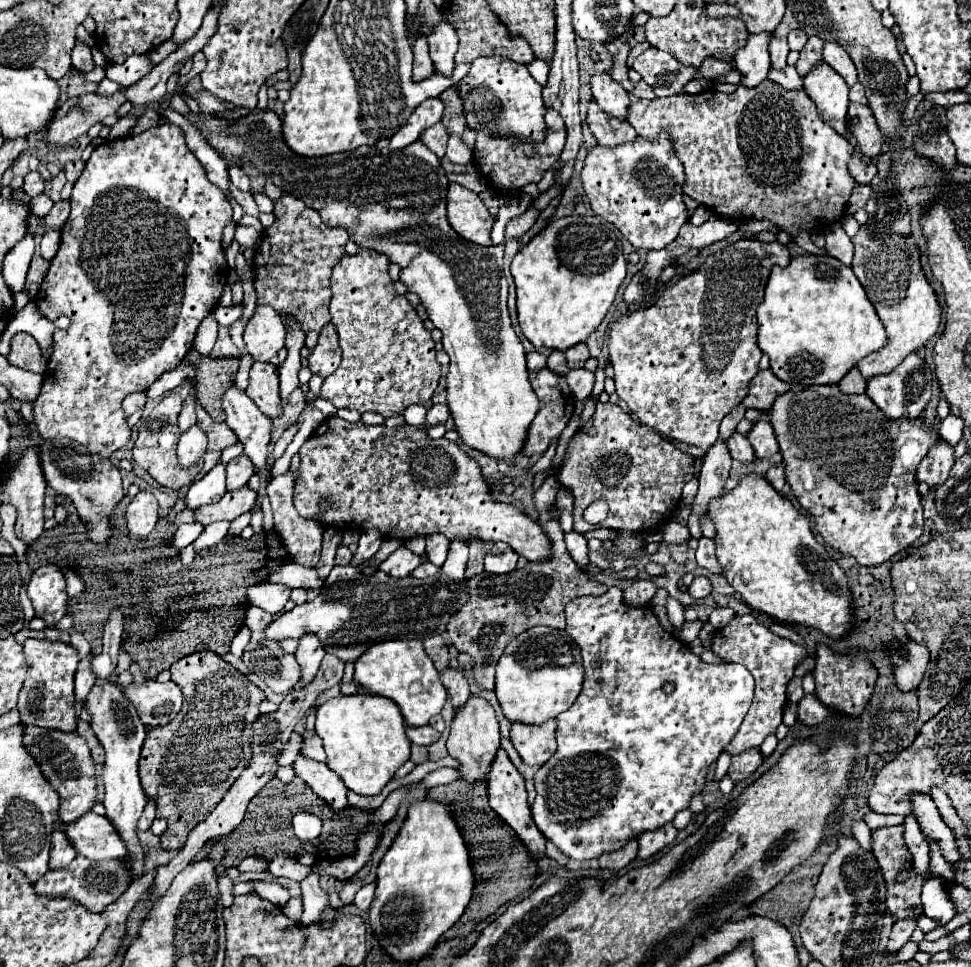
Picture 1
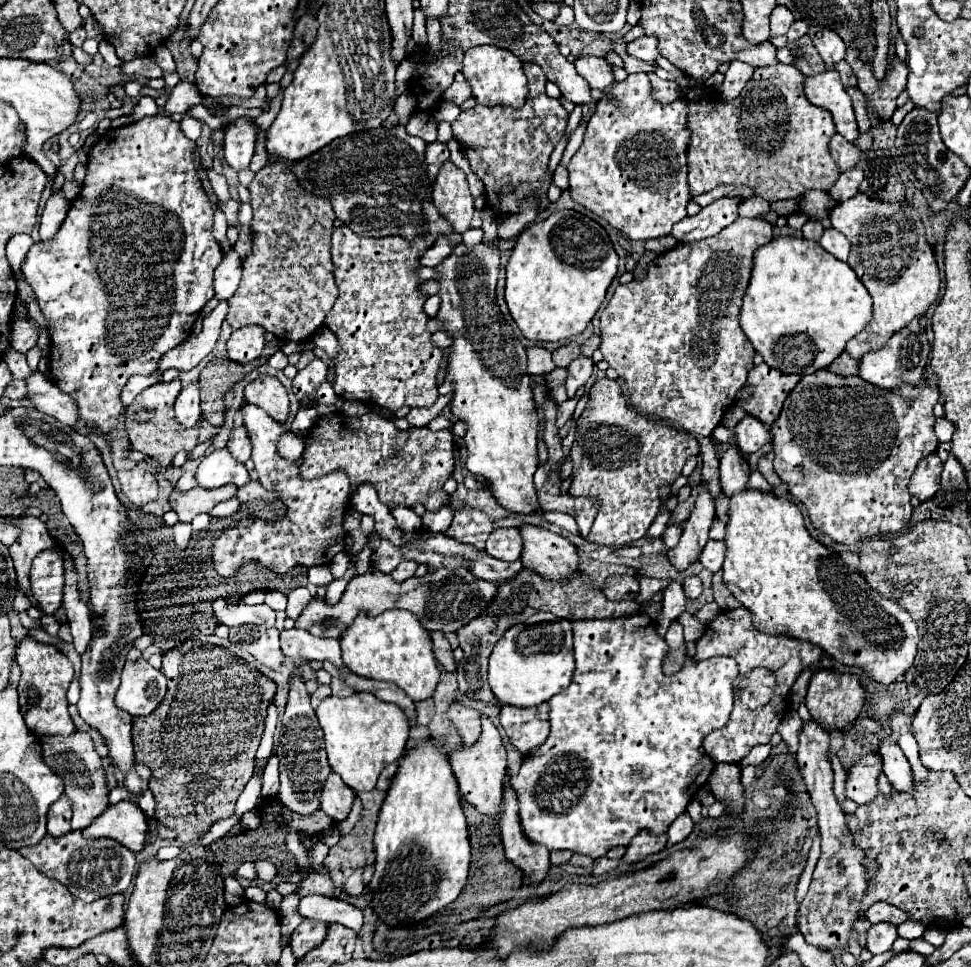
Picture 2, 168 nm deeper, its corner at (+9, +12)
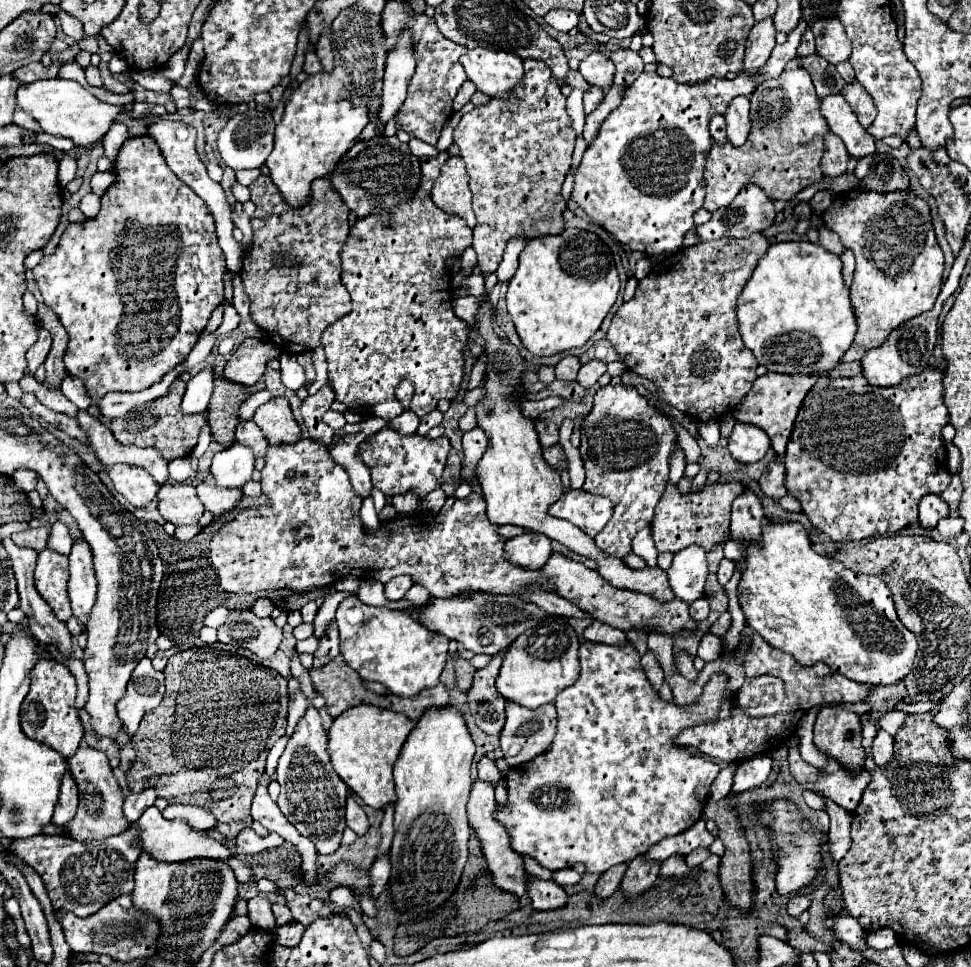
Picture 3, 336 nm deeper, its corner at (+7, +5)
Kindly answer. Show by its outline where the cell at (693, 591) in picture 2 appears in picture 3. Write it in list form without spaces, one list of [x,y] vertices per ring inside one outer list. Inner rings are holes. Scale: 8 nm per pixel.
[[[699,597],[699,601],[693,601],[689,605],[689,613],[693,619],[705,619],[709,615],[709,603],[705,597]]]

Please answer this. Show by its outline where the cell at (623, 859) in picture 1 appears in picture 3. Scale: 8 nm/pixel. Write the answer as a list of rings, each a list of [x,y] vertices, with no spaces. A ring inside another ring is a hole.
[[[615,865],[615,867],[607,869],[607,873],[601,873],[601,877],[599,877],[597,885],[595,885],[595,895],[609,897],[619,887],[625,869],[627,869],[627,865]]]

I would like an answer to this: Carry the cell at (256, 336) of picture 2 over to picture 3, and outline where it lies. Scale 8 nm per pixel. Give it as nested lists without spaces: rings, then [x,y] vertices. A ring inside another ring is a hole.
[[[245,339],[223,367],[223,377],[241,385],[253,385],[267,369],[267,361],[277,357],[277,349],[261,339]]]

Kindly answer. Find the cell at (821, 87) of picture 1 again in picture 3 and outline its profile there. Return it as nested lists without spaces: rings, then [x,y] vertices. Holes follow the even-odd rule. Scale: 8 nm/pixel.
[[[841,93],[823,97],[821,113],[827,119],[831,131],[843,139],[849,155],[861,159],[875,151],[875,139],[859,125],[855,113],[851,111]]]

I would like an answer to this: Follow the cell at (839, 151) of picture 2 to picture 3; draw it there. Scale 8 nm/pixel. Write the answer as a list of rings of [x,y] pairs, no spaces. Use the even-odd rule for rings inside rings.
[[[827,133],[827,137],[825,137],[825,155],[821,159],[823,173],[829,175],[829,177],[839,177],[847,171],[847,161],[849,161],[849,153],[847,153],[843,141],[837,135]]]

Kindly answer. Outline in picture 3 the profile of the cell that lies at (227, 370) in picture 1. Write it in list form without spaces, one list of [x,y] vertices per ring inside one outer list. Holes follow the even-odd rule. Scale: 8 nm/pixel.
[[[215,375],[215,389],[207,409],[207,421],[215,441],[227,447],[235,443],[235,427],[239,425],[239,411],[237,411],[239,403],[247,395],[261,391],[263,387],[265,387],[263,377],[253,387],[247,387],[247,385],[235,385],[233,381]]]

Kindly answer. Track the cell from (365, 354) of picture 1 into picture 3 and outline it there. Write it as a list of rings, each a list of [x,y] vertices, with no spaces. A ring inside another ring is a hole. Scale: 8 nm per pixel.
[[[447,151],[439,153],[437,157],[423,157],[421,187],[415,197],[395,207],[387,217],[373,215],[357,219],[341,249],[341,281],[351,295],[353,309],[323,331],[321,345],[325,347],[329,383],[333,385],[337,401],[363,417],[381,417],[389,421],[401,415],[405,405],[395,397],[395,389],[403,379],[411,381],[415,387],[409,409],[417,417],[425,417],[437,407],[439,399],[453,399],[463,379],[463,351],[469,329],[465,321],[455,317],[451,309],[453,285],[451,273],[445,269],[445,259],[451,255],[461,255],[471,245],[471,229],[457,215],[441,211],[431,199],[431,187],[447,159]]]

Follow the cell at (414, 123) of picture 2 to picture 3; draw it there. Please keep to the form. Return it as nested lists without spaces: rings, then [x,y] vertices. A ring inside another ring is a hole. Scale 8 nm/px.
[[[411,137],[411,141],[409,141],[409,149],[411,149],[411,153],[417,155],[417,157],[425,157],[425,155],[435,157],[435,155],[439,153],[435,145],[425,145],[425,143],[421,143],[417,137]]]

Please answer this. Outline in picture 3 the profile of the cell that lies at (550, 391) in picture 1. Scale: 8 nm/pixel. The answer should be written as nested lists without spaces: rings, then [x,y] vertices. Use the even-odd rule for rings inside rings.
[[[569,489],[549,507],[549,515],[567,519],[589,537],[595,537],[611,519],[611,501],[607,501],[607,497],[585,493],[583,489]]]

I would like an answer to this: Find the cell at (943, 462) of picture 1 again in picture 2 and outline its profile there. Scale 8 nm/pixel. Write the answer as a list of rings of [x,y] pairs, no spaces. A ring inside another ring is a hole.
[[[931,454],[917,466],[911,482],[909,482],[909,492],[915,496],[919,502],[931,500],[937,490],[939,490],[939,474],[943,470],[943,462],[937,458],[937,454]]]

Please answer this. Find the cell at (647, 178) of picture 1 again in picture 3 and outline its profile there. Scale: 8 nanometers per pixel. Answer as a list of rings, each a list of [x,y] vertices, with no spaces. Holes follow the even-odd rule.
[[[801,21],[789,35],[783,45],[775,45],[767,65],[763,65],[763,73],[759,77],[747,77],[747,73],[739,73],[735,79],[715,79],[711,77],[705,83],[681,85],[673,79],[663,79],[657,73],[641,73],[625,91],[623,101],[617,109],[613,109],[603,121],[595,141],[583,153],[581,165],[575,175],[575,187],[571,199],[605,231],[609,231],[619,243],[629,245],[633,251],[641,251],[645,255],[655,253],[673,253],[681,247],[683,235],[695,227],[693,213],[701,209],[705,197],[703,169],[705,155],[711,149],[709,135],[709,119],[715,113],[725,113],[729,101],[735,95],[751,95],[761,83],[779,77],[785,69],[787,61],[797,57],[797,47],[807,23]]]

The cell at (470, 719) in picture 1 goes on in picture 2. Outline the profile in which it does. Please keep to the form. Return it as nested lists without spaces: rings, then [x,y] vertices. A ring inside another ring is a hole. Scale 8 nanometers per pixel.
[[[483,716],[483,734],[481,740],[467,748],[463,746],[457,752],[451,752],[451,766],[455,772],[455,778],[459,780],[459,790],[461,796],[475,806],[481,814],[489,816],[495,826],[497,826],[497,834],[499,834],[499,818],[501,818],[501,792],[503,792],[503,776],[505,776],[505,766],[507,766],[507,752],[503,748],[501,736],[497,732],[497,728],[489,722],[489,718]]]

